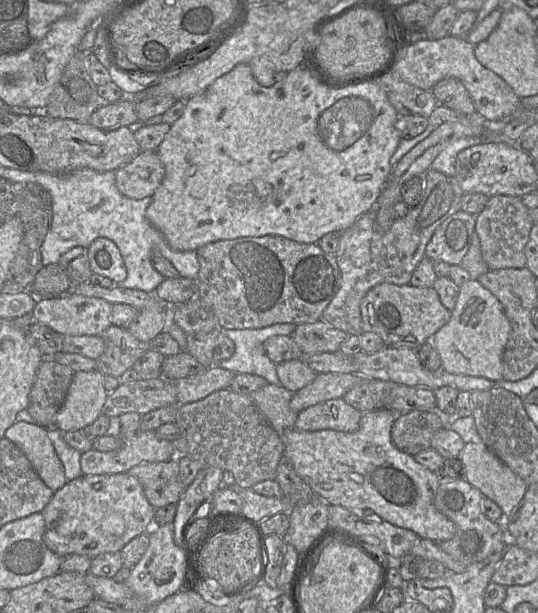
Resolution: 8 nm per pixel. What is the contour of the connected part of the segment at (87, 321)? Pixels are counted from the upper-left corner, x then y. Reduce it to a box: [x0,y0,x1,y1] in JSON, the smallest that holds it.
[32,294,112,335]

